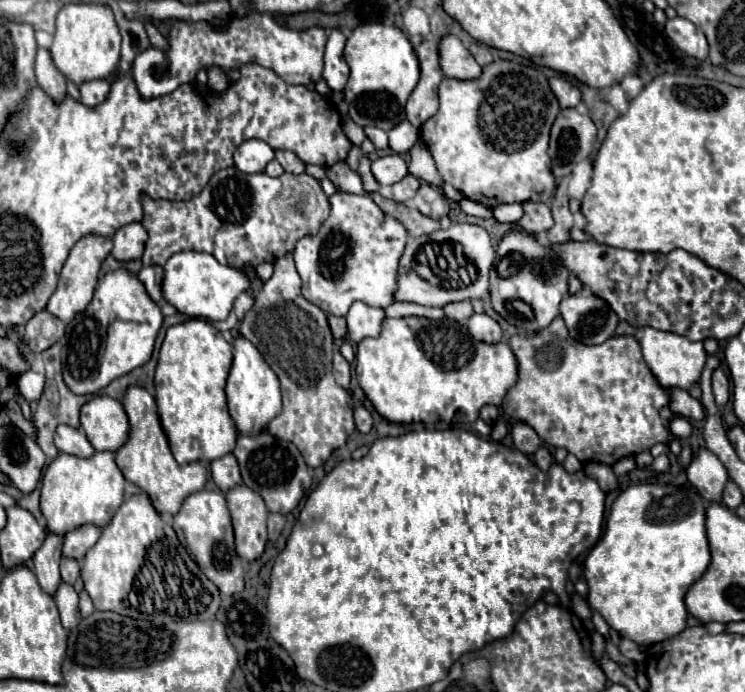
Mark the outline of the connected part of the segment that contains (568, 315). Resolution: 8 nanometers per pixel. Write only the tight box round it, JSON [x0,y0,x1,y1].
[560,293,616,345]

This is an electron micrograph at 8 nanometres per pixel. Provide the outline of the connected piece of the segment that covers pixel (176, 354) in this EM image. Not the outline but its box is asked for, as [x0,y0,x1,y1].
[156,319,236,465]

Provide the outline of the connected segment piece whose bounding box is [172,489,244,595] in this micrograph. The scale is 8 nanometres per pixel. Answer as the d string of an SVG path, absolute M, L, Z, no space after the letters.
M202 489L188 495L180 511L172 517L172 523L184 531L192 559L198 563L200 571L220 589L222 595L234 595L244 589L244 571L242 571L240 557L236 555L234 549L232 519L222 493Z

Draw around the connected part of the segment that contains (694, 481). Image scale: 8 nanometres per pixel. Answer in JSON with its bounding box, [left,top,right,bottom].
[686,447,728,503]

